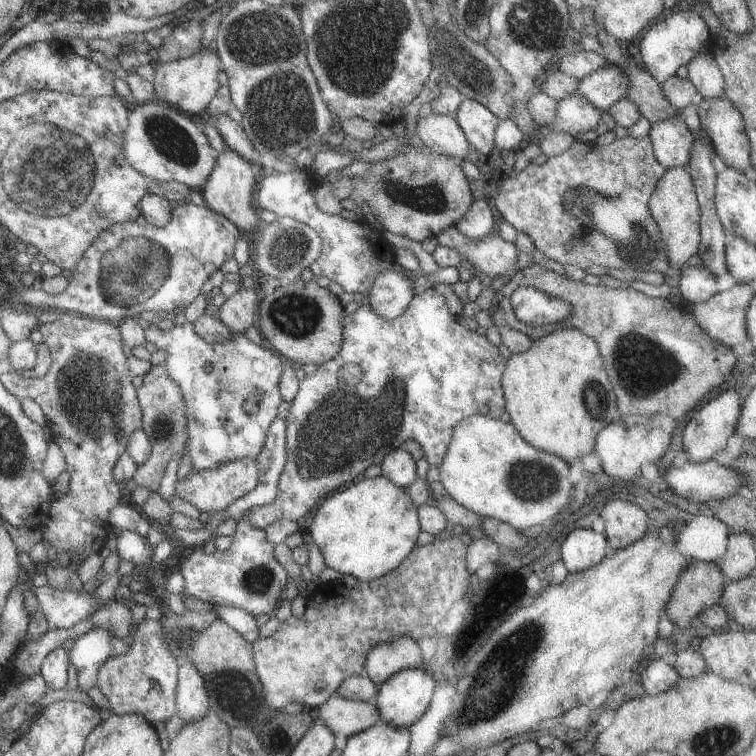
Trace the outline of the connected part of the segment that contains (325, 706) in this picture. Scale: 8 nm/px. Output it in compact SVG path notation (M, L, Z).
M331 695L319 706L316 706L312 714L323 726L326 726L334 735L341 735L349 738L362 730L368 729L374 722L377 722L378 712L376 711L376 696L368 701L354 701L341 698L339 695Z

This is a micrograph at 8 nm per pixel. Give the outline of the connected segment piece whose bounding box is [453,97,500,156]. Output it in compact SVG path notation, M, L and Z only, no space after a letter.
M467 97L459 103L453 117L470 148L487 156L494 147L494 130L500 120L485 106Z

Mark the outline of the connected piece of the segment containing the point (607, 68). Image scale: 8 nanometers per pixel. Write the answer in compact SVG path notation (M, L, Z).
M605 62L578 80L575 93L580 94L592 107L606 111L610 104L625 96L628 86L625 73L617 65Z

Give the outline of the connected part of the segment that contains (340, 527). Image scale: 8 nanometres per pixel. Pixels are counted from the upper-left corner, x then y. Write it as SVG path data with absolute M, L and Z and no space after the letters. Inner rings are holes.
M399 446L390 450L380 462L380 475L357 478L325 497L311 512L308 532L313 544L319 549L325 566L341 574L351 574L360 581L370 581L393 570L415 546L420 531L417 507L405 489L415 477L414 458Z

